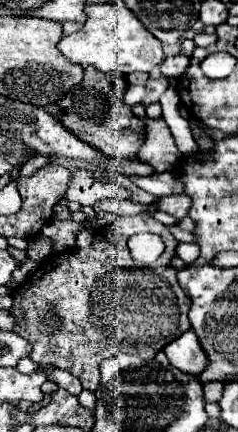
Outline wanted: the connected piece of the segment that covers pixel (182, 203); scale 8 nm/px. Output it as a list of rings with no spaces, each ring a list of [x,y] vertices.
[[[168,195],[168,197],[160,197],[156,201],[156,205],[160,211],[182,219],[188,215],[188,205],[190,205],[188,201],[190,201],[190,197],[186,197],[186,195]]]

